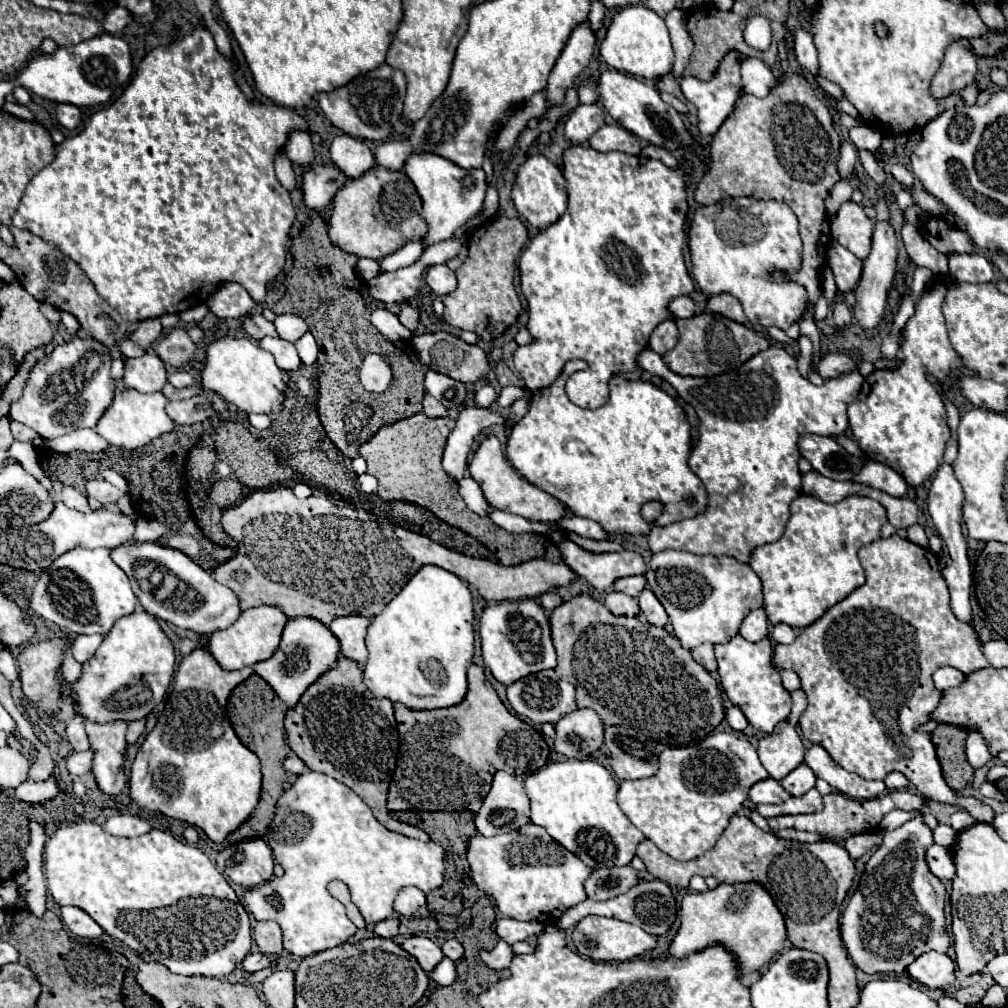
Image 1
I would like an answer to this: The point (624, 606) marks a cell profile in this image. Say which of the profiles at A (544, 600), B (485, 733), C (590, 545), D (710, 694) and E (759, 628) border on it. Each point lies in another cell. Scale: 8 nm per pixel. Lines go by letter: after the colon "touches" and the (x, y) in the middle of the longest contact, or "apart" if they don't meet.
A: apart
B: apart
C: apart
D: touches (619, 615)
E: apart

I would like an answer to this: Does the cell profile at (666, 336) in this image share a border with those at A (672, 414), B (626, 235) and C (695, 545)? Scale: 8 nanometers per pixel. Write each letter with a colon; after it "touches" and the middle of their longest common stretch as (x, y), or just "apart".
A: apart
B: touches (655, 327)
C: touches (654, 351)

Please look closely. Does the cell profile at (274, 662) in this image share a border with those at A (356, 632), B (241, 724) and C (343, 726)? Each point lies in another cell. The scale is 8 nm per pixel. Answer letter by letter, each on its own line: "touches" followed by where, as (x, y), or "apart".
A: touches (335, 638)
B: touches (272, 688)
C: touches (311, 683)

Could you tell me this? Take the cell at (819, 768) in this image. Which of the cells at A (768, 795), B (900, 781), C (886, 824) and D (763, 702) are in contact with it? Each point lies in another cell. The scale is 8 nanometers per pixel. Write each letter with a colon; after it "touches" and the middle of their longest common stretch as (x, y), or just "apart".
A: apart
B: touches (885, 785)
C: apart
D: apart

